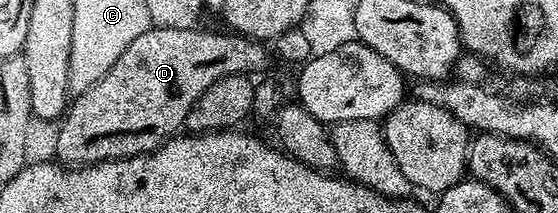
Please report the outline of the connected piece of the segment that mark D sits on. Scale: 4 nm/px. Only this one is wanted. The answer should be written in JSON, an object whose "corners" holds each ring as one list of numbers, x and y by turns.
{"corners":[[159,27,135,36,109,71,70,101,59,122,56,157,76,168,159,149,184,127,191,108,215,80,228,74,253,76,268,64,269,54,258,39,224,33]]}

